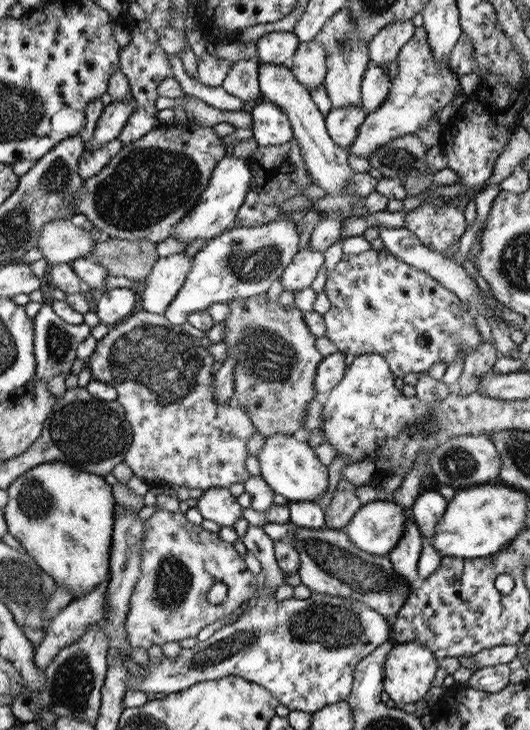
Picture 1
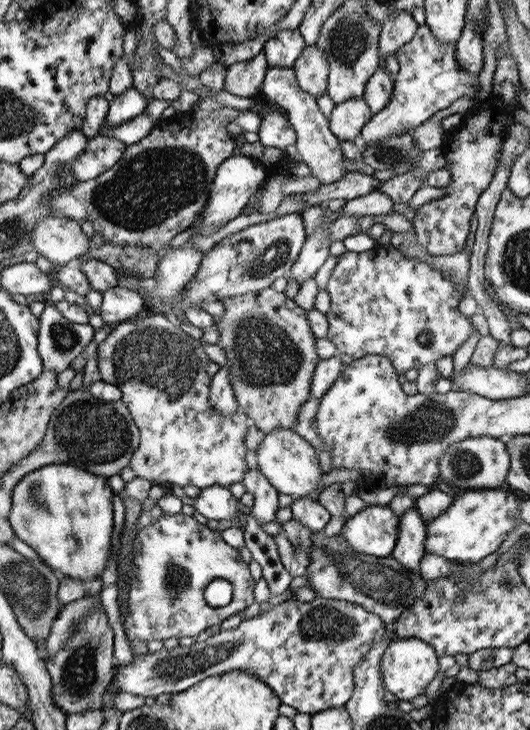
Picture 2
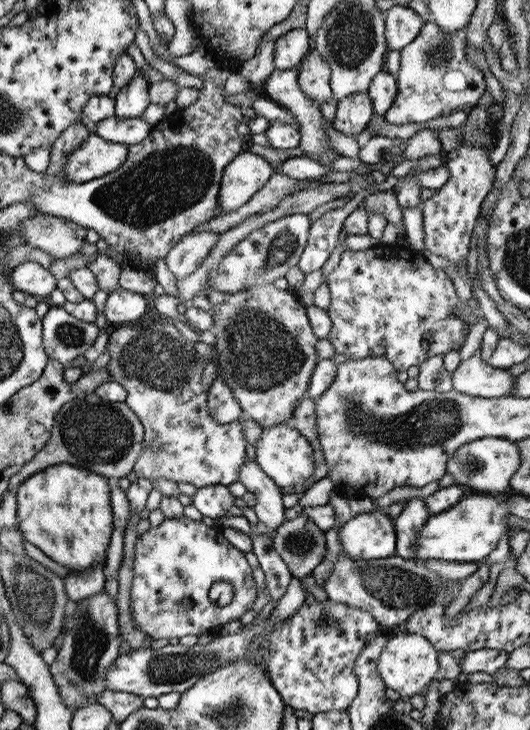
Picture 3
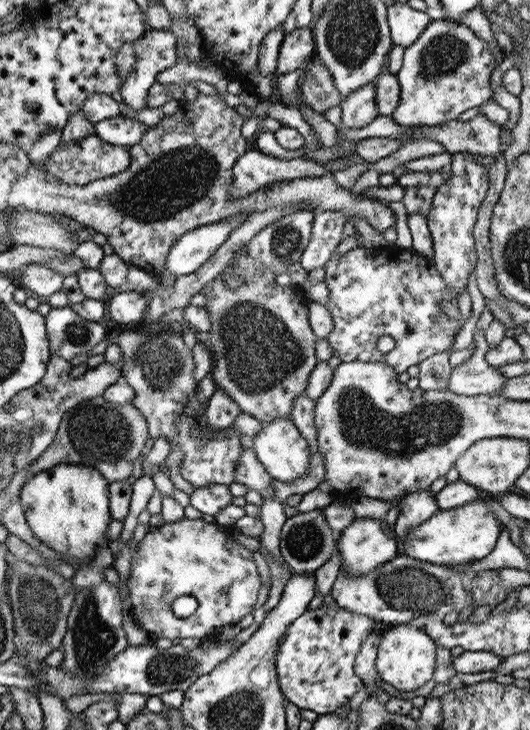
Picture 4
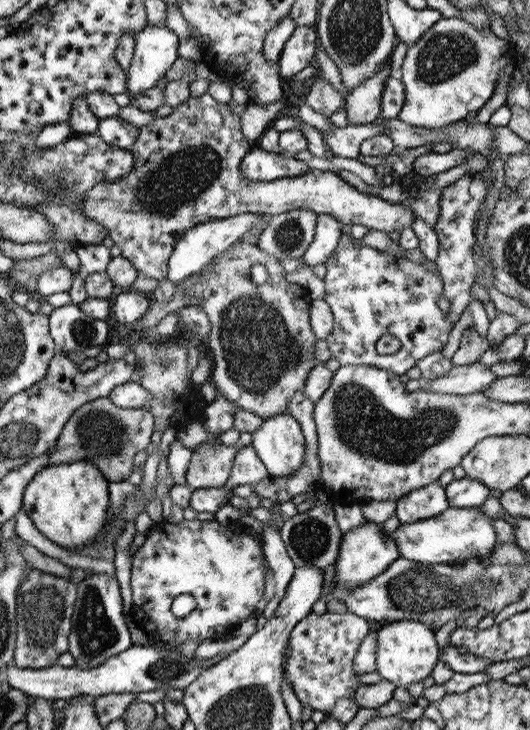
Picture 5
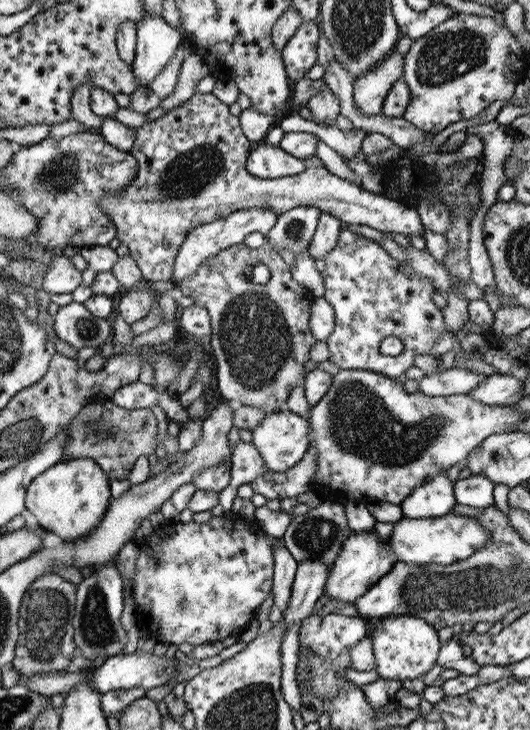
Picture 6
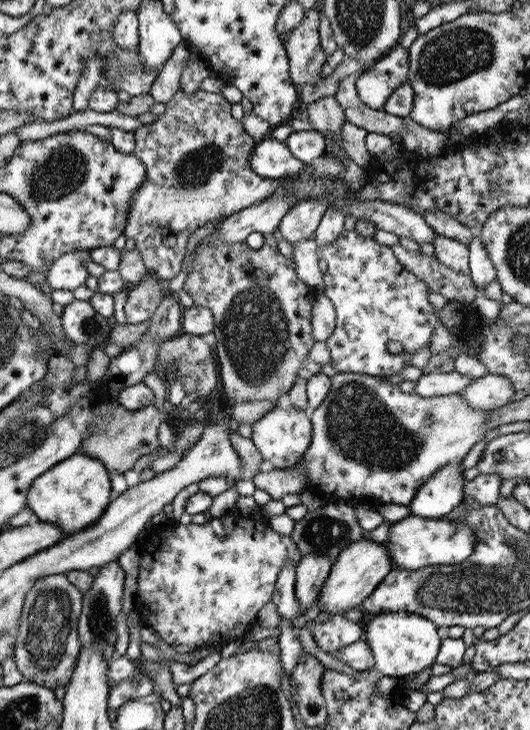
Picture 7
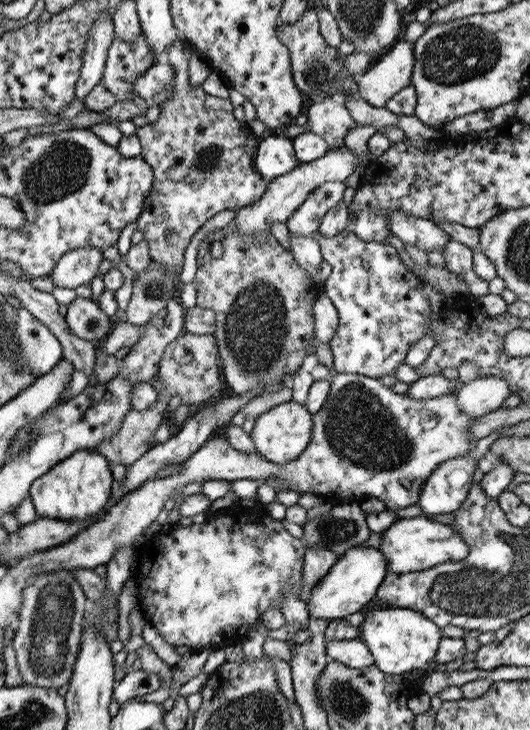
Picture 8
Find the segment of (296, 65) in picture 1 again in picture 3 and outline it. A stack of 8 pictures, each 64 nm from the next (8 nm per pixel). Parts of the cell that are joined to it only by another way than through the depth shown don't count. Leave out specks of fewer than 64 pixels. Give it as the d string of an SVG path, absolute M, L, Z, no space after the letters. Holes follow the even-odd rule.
M311 48L303 56L301 64L297 66L297 84L299 84L301 92L307 98L315 100L317 104L323 104L327 100L333 100L329 78L331 78L329 64L319 56L317 50Z

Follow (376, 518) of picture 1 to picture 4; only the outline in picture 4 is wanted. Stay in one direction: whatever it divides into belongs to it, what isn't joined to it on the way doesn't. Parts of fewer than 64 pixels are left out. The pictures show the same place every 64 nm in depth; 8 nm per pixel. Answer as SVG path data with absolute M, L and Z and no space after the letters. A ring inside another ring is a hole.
M355 518L353 524L343 528L337 536L337 550L341 554L341 570L347 574L359 578L365 574L371 574L373 570L381 568L389 560L399 556L399 540L393 530L385 524L385 520L373 520L373 518Z

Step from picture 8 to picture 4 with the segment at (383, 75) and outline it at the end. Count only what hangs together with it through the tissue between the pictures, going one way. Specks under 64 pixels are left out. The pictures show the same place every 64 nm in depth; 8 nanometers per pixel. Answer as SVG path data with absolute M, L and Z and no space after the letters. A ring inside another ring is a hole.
M371 82L369 86L363 86L361 90L355 90L347 94L341 100L341 122L337 130L341 128L363 128L369 122L373 122L379 112L375 106L375 84Z

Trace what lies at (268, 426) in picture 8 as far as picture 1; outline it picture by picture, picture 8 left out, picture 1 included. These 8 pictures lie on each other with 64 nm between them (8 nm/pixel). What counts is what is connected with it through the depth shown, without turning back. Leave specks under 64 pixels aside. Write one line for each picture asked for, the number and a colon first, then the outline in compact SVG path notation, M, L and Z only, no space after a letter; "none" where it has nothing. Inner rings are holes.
1: M291 434L267 436L257 460L263 482L289 502L315 502L327 492L327 466L315 458L313 450L303 440L297 440Z
2: M277 428L267 432L255 450L257 454L257 470L267 478L267 482L283 496L291 496L293 500L301 500L311 496L323 484L323 472L319 468L319 460L315 458L315 450L293 430Z
3: M275 424L261 432L259 440L255 440L255 462L275 482L277 488L289 494L299 486L309 488L313 484L313 468L315 468L313 450L307 444L305 436L301 436L297 430L289 428L287 424Z
4: M277 418L273 422L263 424L263 430L257 432L253 438L253 454L261 462L263 470L279 482L293 482L305 476L309 470L309 446L305 438L299 434L299 430L291 424L291 418Z
5: M291 412L285 414L277 414L273 418L265 418L261 428L257 428L251 434L251 448L255 452L255 456L263 462L265 470L271 476L293 476L305 460L305 436L301 432L299 422L291 416Z
6: M285 410L285 412L271 412L267 414L259 426L251 430L251 444L257 450L257 454L263 458L263 464L269 472L287 472L293 468L307 452L309 448L309 422L303 420L301 416Z
7: M275 406L271 412L267 412L263 418L259 418L251 428L253 428L251 442L253 442L255 450L261 454L263 462L269 462L273 466L273 470L293 468L297 462L301 462L305 450L311 444L309 412L303 412L297 408L281 410Z

